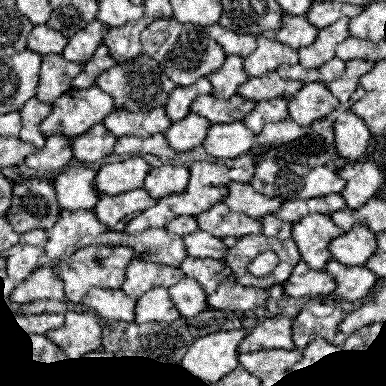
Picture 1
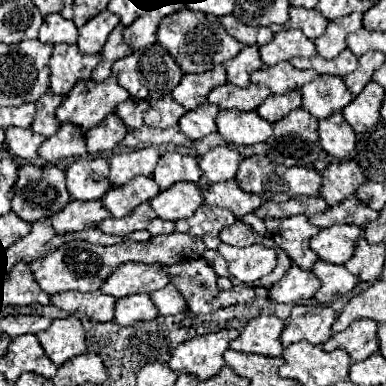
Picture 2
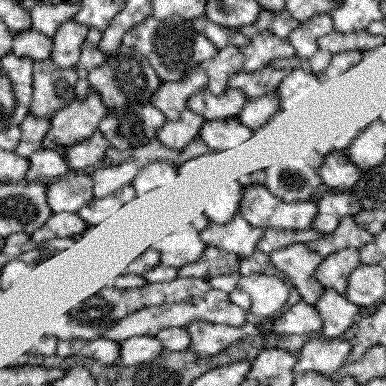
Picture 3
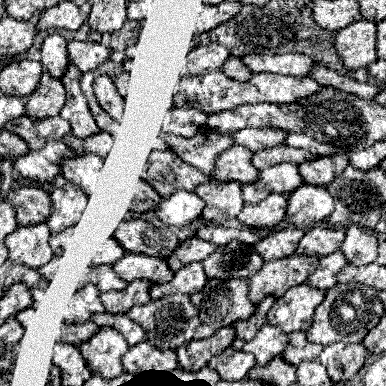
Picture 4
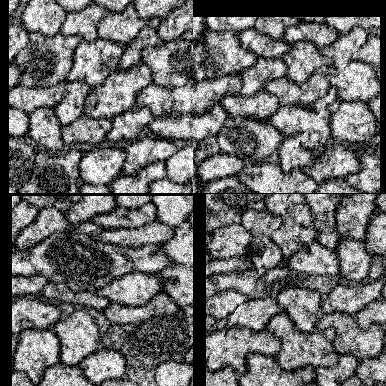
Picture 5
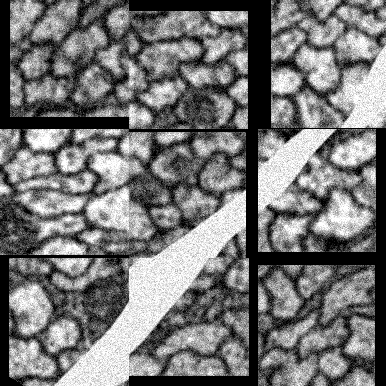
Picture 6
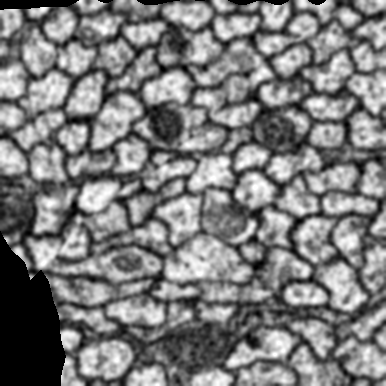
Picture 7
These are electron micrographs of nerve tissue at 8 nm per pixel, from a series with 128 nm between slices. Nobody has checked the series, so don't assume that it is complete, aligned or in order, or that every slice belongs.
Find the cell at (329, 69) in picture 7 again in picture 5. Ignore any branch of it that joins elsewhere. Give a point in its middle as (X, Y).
(316, 87)

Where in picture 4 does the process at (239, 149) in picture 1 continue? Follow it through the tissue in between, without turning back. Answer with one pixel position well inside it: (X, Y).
(157, 240)

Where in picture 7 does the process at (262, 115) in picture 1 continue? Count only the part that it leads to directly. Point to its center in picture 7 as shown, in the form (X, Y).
(321, 107)

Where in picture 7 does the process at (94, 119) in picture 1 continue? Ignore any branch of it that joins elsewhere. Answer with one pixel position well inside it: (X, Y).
(121, 111)

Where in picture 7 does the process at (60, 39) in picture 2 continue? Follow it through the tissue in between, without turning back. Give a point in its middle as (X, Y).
(75, 59)

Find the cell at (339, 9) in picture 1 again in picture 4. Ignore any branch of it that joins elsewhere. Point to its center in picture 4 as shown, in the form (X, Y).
(10, 331)

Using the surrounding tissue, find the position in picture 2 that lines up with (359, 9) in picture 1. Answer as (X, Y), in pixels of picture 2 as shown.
(371, 4)

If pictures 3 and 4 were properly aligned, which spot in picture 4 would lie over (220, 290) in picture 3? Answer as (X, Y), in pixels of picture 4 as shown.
(189, 111)

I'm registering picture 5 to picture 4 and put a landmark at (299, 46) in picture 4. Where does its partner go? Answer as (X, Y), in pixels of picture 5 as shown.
(128, 331)

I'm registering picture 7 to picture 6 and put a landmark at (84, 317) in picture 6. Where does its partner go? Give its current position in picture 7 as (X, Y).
(167, 367)

